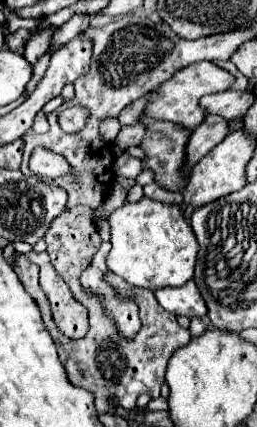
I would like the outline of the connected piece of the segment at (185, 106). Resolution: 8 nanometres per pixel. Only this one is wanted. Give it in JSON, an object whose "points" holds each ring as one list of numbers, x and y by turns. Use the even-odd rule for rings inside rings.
{"points":[[199,61,199,63,193,63,181,71,177,71,169,81,161,83,151,95,149,95,149,101,145,105,145,115,155,119,155,121,171,121,179,127,185,127,185,129,195,129,197,125,201,125,203,117,205,117,205,111,199,107,199,99,203,95,209,95,209,93,219,93,219,91,225,91,233,85,235,77,217,67,213,61]]}

